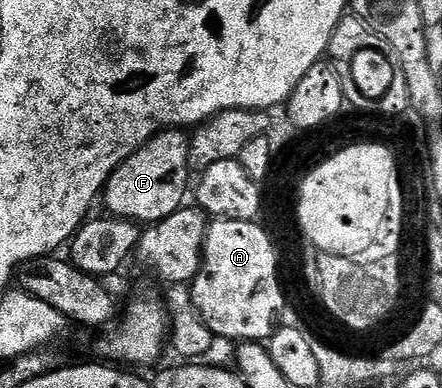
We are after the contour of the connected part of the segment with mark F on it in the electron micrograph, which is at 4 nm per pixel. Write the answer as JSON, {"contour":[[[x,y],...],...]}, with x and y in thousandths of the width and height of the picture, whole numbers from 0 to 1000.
{"contour":[[[376,332],[344,348],[310,384],[294,410],[285,410],[247,469],[238,474],[233,523],[249,557],[267,564],[296,564],[312,580],[353,580],[364,567],[387,559],[421,521],[419,490],[430,490],[425,472],[430,351],[410,332]]]}

